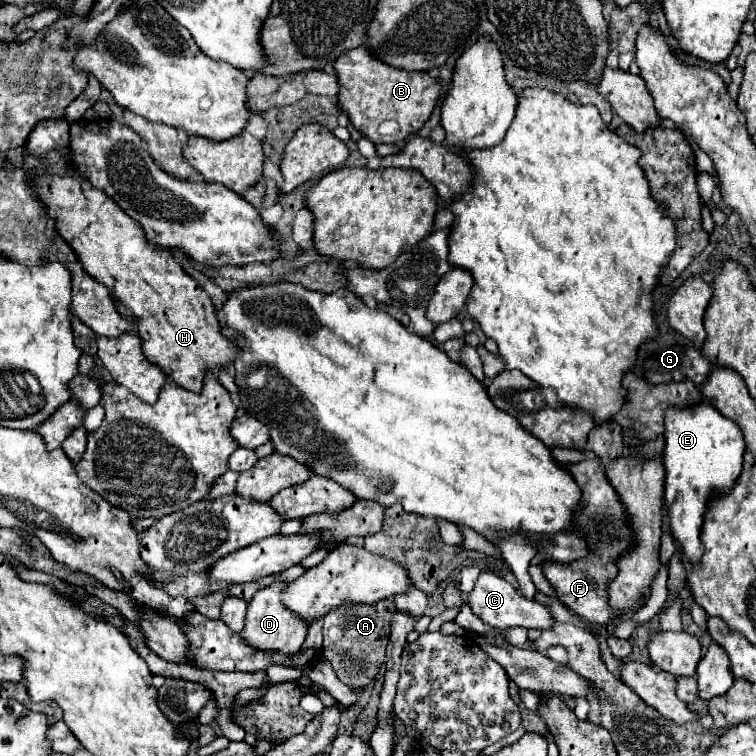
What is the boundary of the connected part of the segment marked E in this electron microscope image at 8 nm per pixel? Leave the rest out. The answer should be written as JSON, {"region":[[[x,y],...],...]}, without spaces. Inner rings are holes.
{"region":[[[706,401],[700,407],[688,407],[688,411],[672,411],[664,415],[664,467],[666,467],[666,511],[670,517],[672,537],[682,545],[682,553],[688,563],[698,563],[702,557],[702,541],[700,527],[704,517],[704,507],[708,507],[708,499],[712,493],[728,491],[740,471],[742,471],[742,455],[746,449],[744,435],[740,427],[728,417],[720,415]]]}

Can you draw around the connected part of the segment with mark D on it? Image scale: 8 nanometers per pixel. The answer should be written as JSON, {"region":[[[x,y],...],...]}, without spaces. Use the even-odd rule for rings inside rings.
{"region":[[[272,583],[270,587],[258,591],[254,599],[248,603],[248,615],[246,615],[246,625],[244,631],[240,631],[240,637],[254,649],[268,651],[268,653],[282,653],[282,655],[294,655],[300,651],[308,627],[300,617],[290,613],[282,605],[282,589],[286,583]]]}

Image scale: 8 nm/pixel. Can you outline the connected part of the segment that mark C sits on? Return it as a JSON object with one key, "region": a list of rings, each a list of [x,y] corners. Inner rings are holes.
{"region":[[[482,571],[476,579],[474,589],[468,593],[468,605],[476,617],[480,617],[486,625],[494,629],[510,629],[510,627],[524,627],[524,629],[548,629],[554,619],[550,617],[550,611],[540,605],[538,601],[524,599],[502,575],[494,571]]]}

